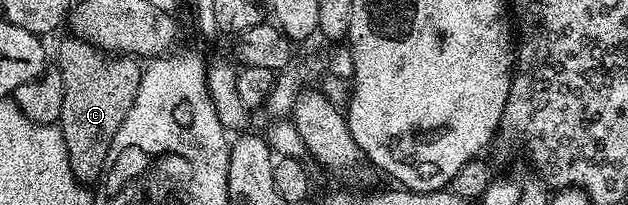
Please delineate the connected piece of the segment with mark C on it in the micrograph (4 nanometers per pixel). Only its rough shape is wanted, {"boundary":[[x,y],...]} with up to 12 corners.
{"boundary":[[60,43],[58,125],[74,177],[103,176],[142,67]]}

